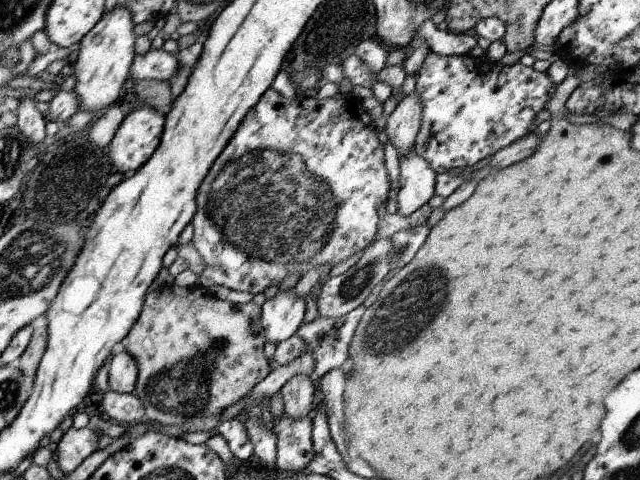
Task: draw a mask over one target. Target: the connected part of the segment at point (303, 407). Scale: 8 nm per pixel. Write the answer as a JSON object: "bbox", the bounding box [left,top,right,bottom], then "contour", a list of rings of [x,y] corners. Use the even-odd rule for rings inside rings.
{"bbox":[280,375,316,419],"contour":[[[294,375],[280,389],[284,400],[284,412],[291,418],[298,419],[309,414],[315,400],[316,382],[309,375]]]}

